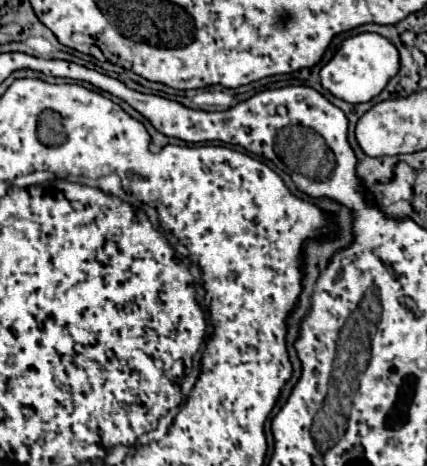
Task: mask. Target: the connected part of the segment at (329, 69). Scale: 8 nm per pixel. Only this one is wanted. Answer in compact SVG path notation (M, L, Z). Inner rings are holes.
M360 33L346 39L340 45L338 53L332 57L332 61L322 67L320 83L334 97L356 105L356 103L366 103L372 97L376 97L398 71L400 71L398 49L386 37L378 33Z

